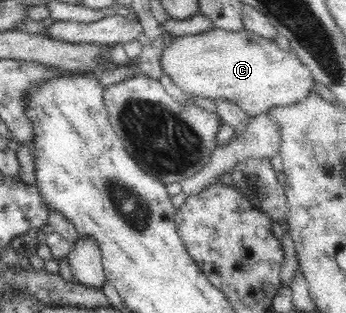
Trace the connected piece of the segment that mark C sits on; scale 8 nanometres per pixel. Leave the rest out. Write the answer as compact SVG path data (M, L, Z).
M219 28L195 36L179 36L163 47L160 59L162 74L167 74L184 92L192 96L225 99L239 105L251 118L269 111L269 108L287 107L307 99L315 91L316 80L311 69L299 59L295 51L281 49L275 41L256 35L245 28L226 31Z

